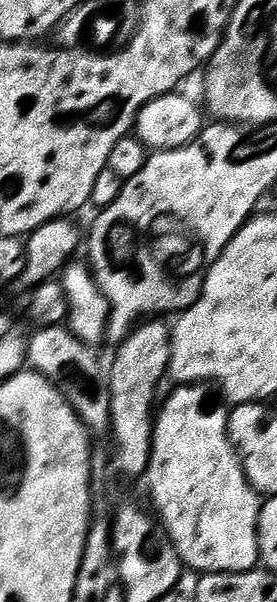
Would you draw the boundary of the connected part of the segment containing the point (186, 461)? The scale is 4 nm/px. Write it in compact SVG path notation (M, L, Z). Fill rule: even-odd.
M196 383L194 385L179 385L167 397L167 402L162 402L155 419L155 434L151 444L151 462L147 468L146 484L151 484L151 501L155 504L154 512L158 520L167 531L167 538L173 543L177 555L183 560L188 570L196 569L196 574L204 573L240 573L256 568L260 564L259 556L259 511L261 508L260 494L249 483L249 479L243 470L243 464L231 446L231 437L227 433L229 427L229 415L231 409L228 402L210 384Z

